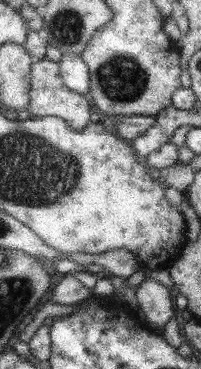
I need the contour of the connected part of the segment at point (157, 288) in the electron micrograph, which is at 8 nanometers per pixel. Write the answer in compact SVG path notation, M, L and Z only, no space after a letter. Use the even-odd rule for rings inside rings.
M144 279L136 290L137 307L142 311L149 327L163 329L164 325L172 319L172 303L169 291L162 284L150 279Z

